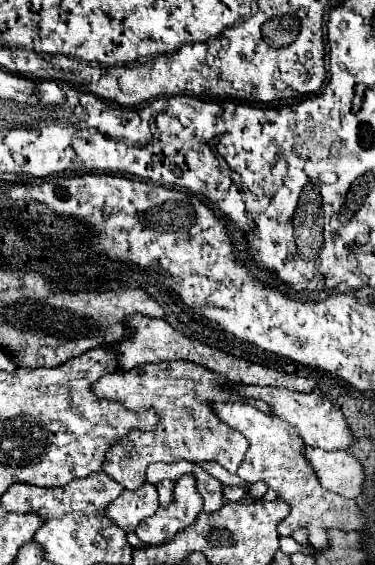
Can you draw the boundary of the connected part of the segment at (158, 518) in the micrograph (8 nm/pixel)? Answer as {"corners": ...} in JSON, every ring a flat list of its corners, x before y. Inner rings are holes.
{"corners":[[184,475,176,481,174,501,166,509,160,507,152,517,144,519,136,529,136,535,144,545,162,545,178,531,190,527,200,511,202,497,196,491,196,481,192,475]]}

